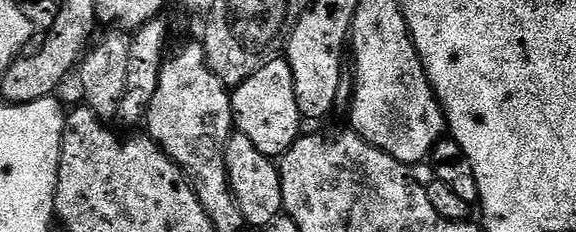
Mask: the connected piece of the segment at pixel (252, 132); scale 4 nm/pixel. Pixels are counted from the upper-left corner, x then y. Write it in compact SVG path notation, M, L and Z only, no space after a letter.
M275 58L269 60L252 78L248 78L243 84L233 89L230 97L230 105L234 111L234 126L239 132L243 132L251 140L252 146L260 150L260 154L271 158L280 158L290 149L299 138L300 129L304 124L300 110L296 106L296 86L292 82L292 70L290 63L285 58Z

